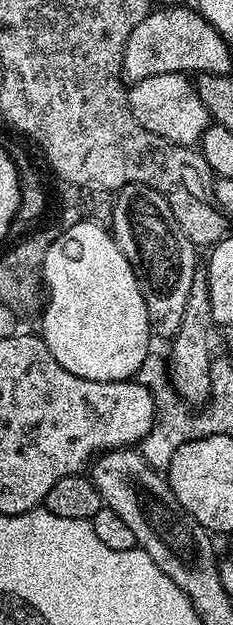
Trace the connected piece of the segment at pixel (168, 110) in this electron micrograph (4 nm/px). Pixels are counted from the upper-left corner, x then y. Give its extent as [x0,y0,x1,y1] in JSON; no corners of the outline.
[127,72,209,148]

